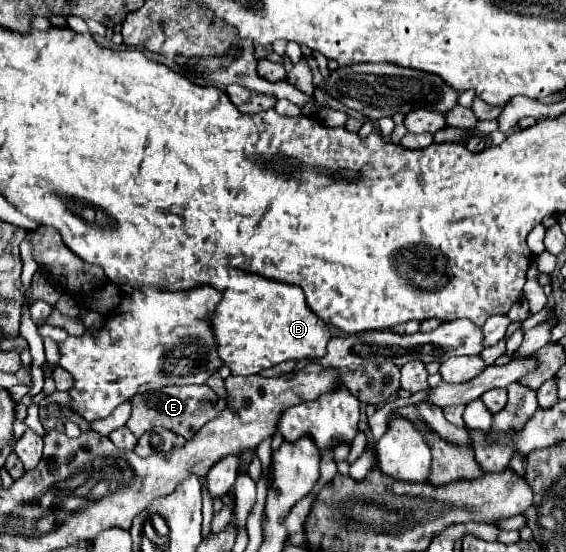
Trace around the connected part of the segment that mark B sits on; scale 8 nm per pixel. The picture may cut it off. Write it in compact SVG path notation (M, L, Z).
M235 269L231 273L231 279L235 279L235 285L227 287L223 291L223 299L217 305L215 315L213 315L213 333L215 333L215 339L219 343L219 349L217 349L219 357L231 369L233 375L255 375L263 369L275 367L275 365L289 361L289 359L293 359L293 361L301 361L301 359L317 361L325 355L325 347L331 339L327 323L321 321L307 307L305 295L297 285L273 281L273 279L253 275L247 271L239 271L239 269Z

